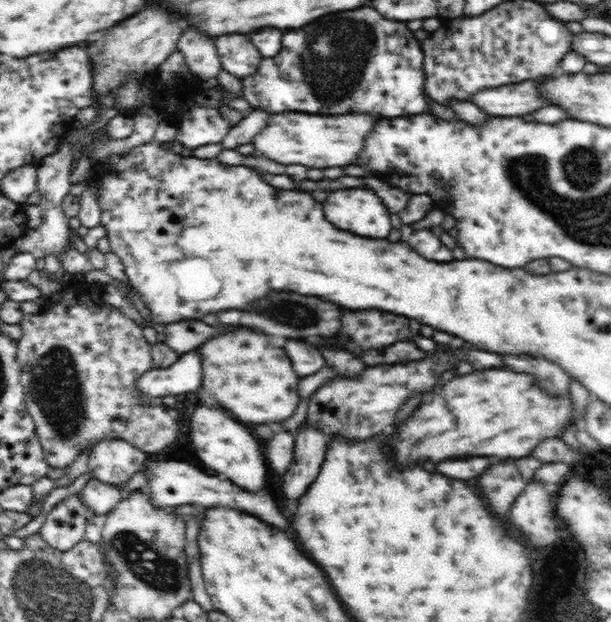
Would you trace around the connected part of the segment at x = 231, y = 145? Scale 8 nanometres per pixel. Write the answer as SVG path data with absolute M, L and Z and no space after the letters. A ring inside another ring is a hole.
M251 109L222 139L222 149L236 149L239 145L250 143L259 130L267 125L269 118L271 118L271 113L262 109Z

